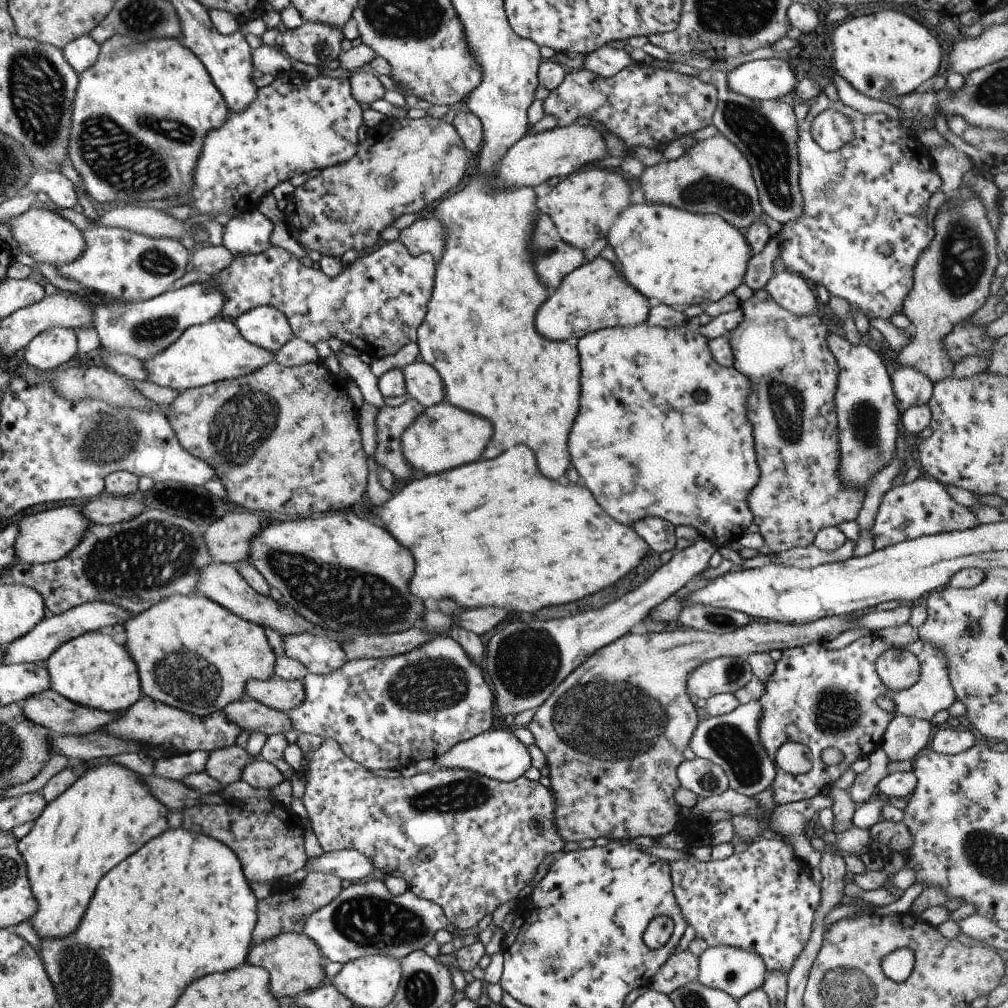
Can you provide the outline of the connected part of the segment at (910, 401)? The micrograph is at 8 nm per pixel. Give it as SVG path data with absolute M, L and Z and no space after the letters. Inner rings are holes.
M898 365L891 375L893 391L906 409L927 405L933 395L933 382L920 371Z

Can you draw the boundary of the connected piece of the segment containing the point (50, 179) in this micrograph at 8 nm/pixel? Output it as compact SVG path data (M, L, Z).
M36 171L24 186L26 194L44 192L48 194L50 204L58 205L60 209L72 209L78 205L78 196L74 184L60 171Z

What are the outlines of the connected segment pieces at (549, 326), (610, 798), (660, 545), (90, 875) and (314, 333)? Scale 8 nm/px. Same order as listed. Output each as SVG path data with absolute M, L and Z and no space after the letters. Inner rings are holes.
M599 256L562 279L554 296L548 297L538 310L536 330L550 340L577 340L600 329L646 323L650 311L648 299L620 276L614 263Z
M849 614L842 617L824 617L820 620L791 625L774 621L754 620L746 626L741 626L734 632L718 634L707 633L696 629L686 629L676 624L668 628L664 632L646 632L641 629L634 630L628 634L622 635L614 642L607 644L597 650L590 658L586 659L576 670L573 670L559 685L556 690L543 702L535 712L530 724L527 728L532 732L535 740L535 745L542 750L547 758L548 770L550 770L549 779L551 780L550 789L555 794L555 823L559 833L565 838L565 841L574 840L596 840L596 838L609 838L611 841L630 841L640 836L651 836L659 838L674 830L675 825L679 822L679 811L681 807L676 802L675 792L681 787L677 768L684 761L682 753L689 747L693 732L698 726L698 714L696 708L692 704L687 692L687 680L689 674L696 670L701 664L717 659L718 657L747 657L756 653L769 653L770 650L788 650L794 647L803 647L809 643L817 642L824 643L834 640L846 630L859 628L856 626L860 614Z
M646 515L633 522L633 529L646 541L651 552L666 552L675 548L675 526L665 518Z
M110 760L93 762L69 788L46 805L30 832L18 840L17 849L27 864L31 889L39 904L36 914L28 921L40 940L62 938L73 933L94 896L98 882L150 838L170 829L169 808L152 794L141 781L141 776L125 765L110 763Z
M396 240L381 242L372 250L358 254L352 264L343 267L337 275L329 277L321 268L304 266L300 254L272 246L270 250L257 255L236 257L230 266L206 280L208 283L213 282L216 289L221 289L225 299L220 317L234 320L253 308L273 306L287 316L294 336L303 338L309 344L338 338L340 342L346 342L360 353L375 359L392 356L406 344L417 342L418 327L424 322L427 306L433 295L435 266L436 260L430 253L410 254L407 246Z

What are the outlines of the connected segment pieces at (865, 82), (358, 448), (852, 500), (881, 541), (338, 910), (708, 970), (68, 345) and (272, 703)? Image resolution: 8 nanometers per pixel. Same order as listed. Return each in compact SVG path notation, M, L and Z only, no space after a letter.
M882 10L846 20L832 30L832 69L858 92L888 103L913 93L920 84L936 76L942 64L942 49L928 28L898 10Z
M321 360L295 367L287 367L274 361L261 369L255 370L253 374L250 373L234 380L226 379L225 381L218 381L180 392L179 396L168 405L166 416L180 444L195 457L206 461L215 470L217 478L221 480L228 491L227 500L255 513L278 512L278 514L284 514L284 516L290 516L290 518L310 518L312 514L320 514L320 512L348 510L353 504L360 502L364 492L367 491L367 452L363 450L363 442L358 431L358 409L352 398L347 395L347 383L345 378L337 373L334 366Z
M765 288L754 291L752 298L741 302L740 310L743 312L743 321L729 334L731 347L733 348L734 362L736 367L745 377L750 379L751 391L748 397L748 420L753 426L755 451L761 477L758 484L751 490L747 505L754 515L753 522L758 525L759 532L766 546L773 551L787 551L796 547L809 547L813 544L815 536L824 527L836 527L846 521L855 521L859 510L863 507L865 498L862 491L845 485L838 476L837 468L839 461L839 426L835 411L835 392L837 387L838 363L827 345L828 324L817 315L798 316L783 309L772 297L768 296Z
M919 476L914 482L892 487L882 495L874 523L874 549L883 549L924 535L963 531L980 524L976 515L956 503L935 478Z
M370 876L364 879L364 882L350 883L350 886L343 888L330 904L311 914L300 933L314 940L328 961L347 963L370 955L386 955L401 960L414 951L423 951L435 940L438 930L446 930L447 922L444 911L435 902L416 896L410 889L404 894L393 895L384 881Z
M720 945L707 947L699 956L699 973L697 979L699 983L712 989L726 991L737 1000L745 994L762 988L765 977L766 967L763 958L754 951L744 950L740 947Z
M58 327L41 332L25 348L26 364L41 371L51 371L76 356L78 338L72 327Z
M272 675L265 681L250 679L245 692L247 697L285 713L294 710L305 698L302 679L287 681L278 675Z

